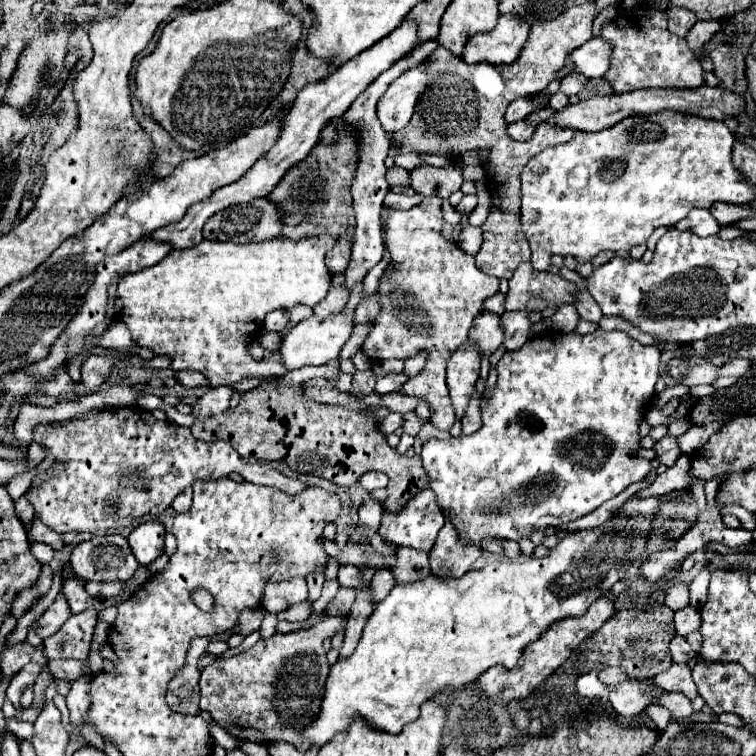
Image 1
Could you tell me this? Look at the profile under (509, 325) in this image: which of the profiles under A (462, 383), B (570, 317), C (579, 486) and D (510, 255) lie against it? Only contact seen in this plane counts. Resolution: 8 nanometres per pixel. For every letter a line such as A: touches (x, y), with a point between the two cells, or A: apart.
A: apart
B: apart
C: touches (519, 348)
D: apart

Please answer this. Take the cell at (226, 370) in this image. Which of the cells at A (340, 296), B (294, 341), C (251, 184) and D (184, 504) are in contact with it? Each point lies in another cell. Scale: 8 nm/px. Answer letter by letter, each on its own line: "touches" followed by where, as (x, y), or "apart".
A: touches (324, 298)
B: touches (282, 366)
C: touches (189, 247)
D: apart

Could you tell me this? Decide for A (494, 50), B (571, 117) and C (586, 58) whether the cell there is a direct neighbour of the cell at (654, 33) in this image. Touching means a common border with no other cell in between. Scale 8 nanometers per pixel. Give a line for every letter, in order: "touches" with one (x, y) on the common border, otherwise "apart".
A: apart
B: touches (659, 87)
C: touches (609, 53)

